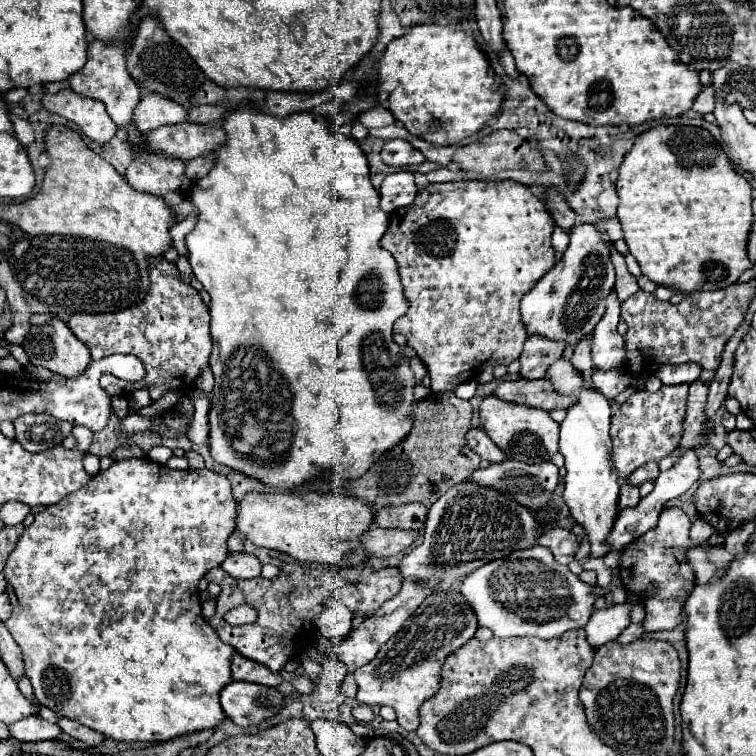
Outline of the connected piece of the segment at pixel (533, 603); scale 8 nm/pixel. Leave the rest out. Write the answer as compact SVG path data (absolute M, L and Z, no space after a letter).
M547 547L515 551L505 559L485 563L461 583L461 595L471 603L481 627L493 631L497 639L505 637L559 637L569 629L585 627L599 597L597 589L583 583L565 565L557 563Z

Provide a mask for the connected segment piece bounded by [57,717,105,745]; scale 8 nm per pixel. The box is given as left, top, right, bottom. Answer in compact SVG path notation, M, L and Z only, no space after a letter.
M61 717L61 719L57 721L57 725L59 725L66 734L80 741L85 741L85 743L89 743L89 745L99 745L99 743L105 739L101 733L97 733L97 731L93 731L93 729L89 729L89 727L85 727L85 725L75 720L65 719L65 717Z

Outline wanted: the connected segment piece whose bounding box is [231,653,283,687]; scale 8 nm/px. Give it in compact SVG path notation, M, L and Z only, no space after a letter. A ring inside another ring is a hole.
M235 653L231 659L231 675L235 681L251 681L251 683L259 683L265 687L277 687L283 681L279 673L273 673L267 667L251 659L245 659L239 653Z

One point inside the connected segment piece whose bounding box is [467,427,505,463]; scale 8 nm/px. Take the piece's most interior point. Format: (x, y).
(477, 439)

